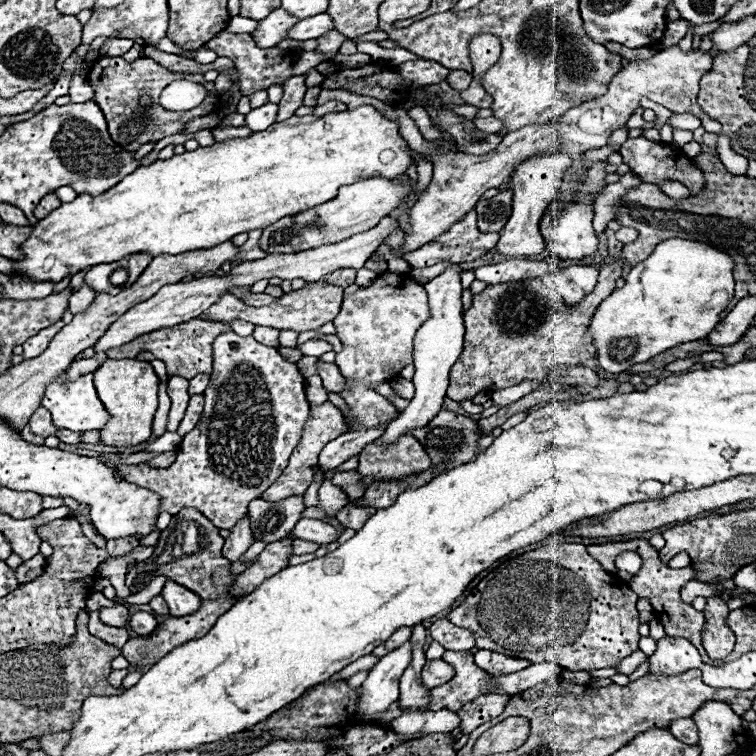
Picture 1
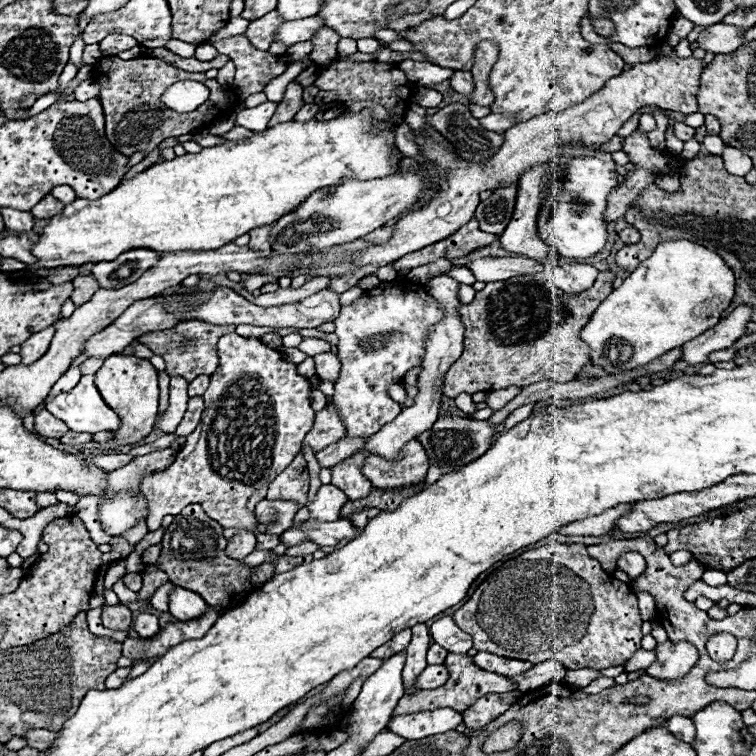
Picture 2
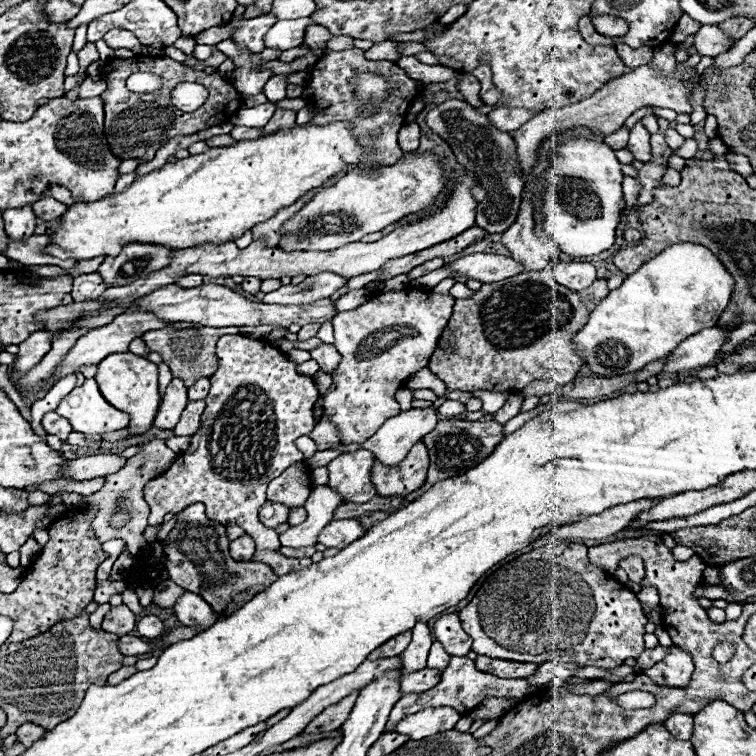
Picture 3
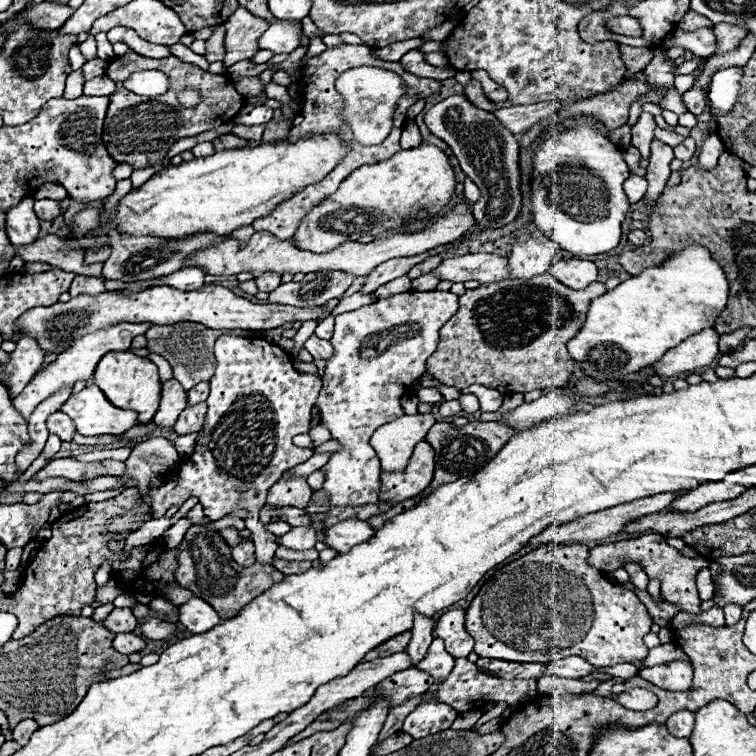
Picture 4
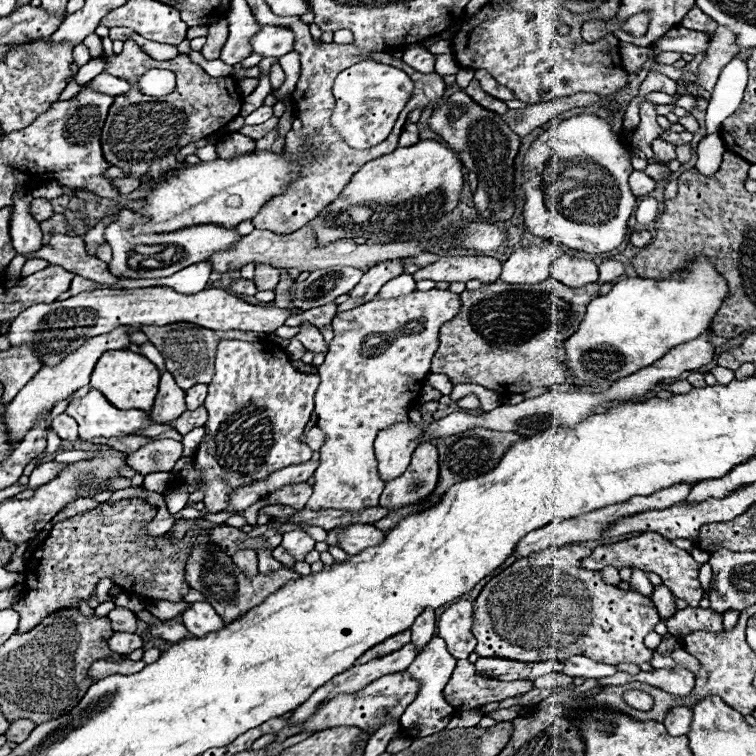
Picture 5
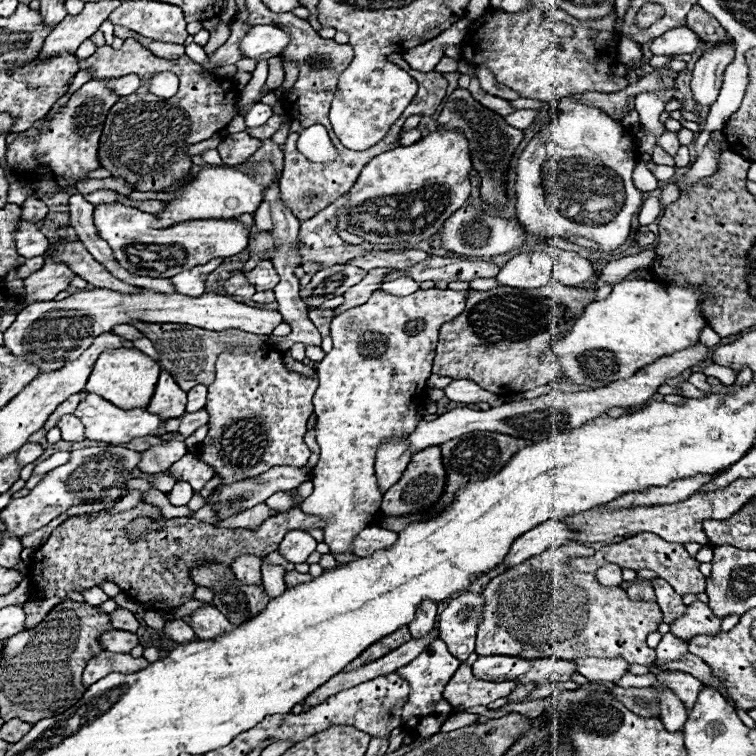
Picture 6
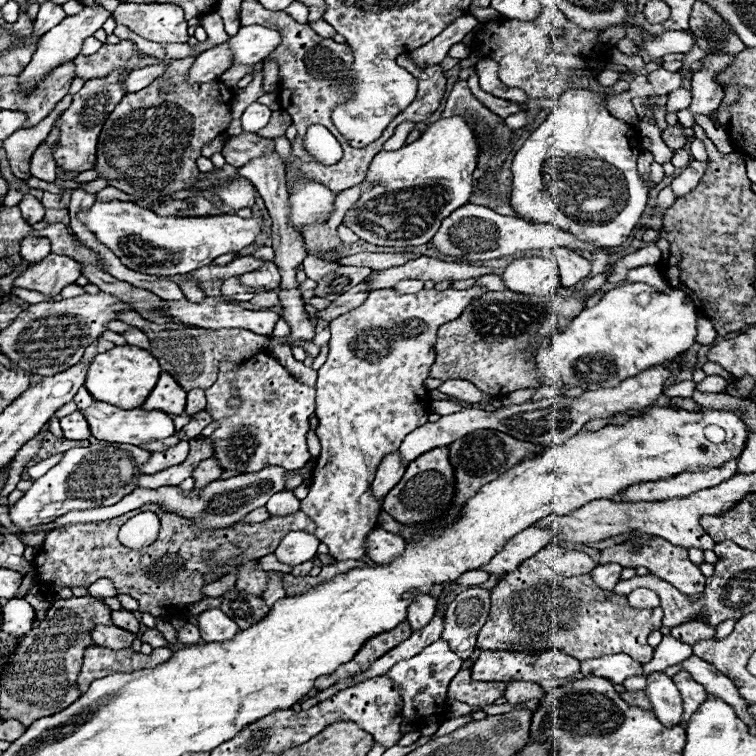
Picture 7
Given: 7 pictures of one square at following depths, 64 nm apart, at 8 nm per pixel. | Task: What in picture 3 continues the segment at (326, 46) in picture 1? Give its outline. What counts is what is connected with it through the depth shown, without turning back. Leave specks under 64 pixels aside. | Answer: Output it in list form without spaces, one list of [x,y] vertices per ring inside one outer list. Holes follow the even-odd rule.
[[[312,24],[306,28],[306,36],[304,36],[304,44],[308,44],[310,48],[324,48],[326,40],[330,38],[330,32],[326,32],[326,28]]]

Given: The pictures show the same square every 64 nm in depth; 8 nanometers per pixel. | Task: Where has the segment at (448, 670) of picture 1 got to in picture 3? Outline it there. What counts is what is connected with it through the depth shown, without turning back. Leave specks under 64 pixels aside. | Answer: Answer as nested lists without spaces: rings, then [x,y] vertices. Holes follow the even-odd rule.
[[[418,670],[418,672],[410,672],[410,674],[402,674],[400,676],[400,692],[404,694],[412,694],[412,692],[420,692],[420,690],[430,690],[432,686],[436,686],[436,682],[440,682],[440,672],[438,670]]]

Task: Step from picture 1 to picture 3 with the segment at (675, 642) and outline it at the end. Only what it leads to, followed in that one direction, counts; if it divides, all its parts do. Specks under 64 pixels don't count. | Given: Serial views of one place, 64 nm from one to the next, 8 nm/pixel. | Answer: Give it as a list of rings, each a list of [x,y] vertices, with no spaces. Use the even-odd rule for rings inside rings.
[[[670,646],[670,654],[650,670],[644,670],[644,674],[660,686],[688,686],[692,670],[692,658],[682,648]]]

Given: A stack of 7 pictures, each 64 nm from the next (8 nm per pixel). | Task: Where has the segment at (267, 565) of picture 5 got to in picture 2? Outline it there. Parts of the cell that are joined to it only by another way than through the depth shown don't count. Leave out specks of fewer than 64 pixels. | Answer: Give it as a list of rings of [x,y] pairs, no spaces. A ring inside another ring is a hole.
[[[226,334],[218,340],[218,356],[220,364],[210,376],[210,388],[204,394],[206,408],[198,430],[186,438],[184,448],[176,454],[170,468],[146,474],[140,484],[140,490],[148,500],[148,530],[158,530],[166,514],[180,514],[188,504],[202,504],[204,512],[224,528],[246,528],[254,532],[258,538],[255,549],[276,548],[280,538],[258,530],[254,508],[256,502],[266,498],[268,484],[296,458],[304,436],[312,428],[312,388],[308,378],[296,372],[296,364],[286,362],[278,350],[268,348],[258,338]]]

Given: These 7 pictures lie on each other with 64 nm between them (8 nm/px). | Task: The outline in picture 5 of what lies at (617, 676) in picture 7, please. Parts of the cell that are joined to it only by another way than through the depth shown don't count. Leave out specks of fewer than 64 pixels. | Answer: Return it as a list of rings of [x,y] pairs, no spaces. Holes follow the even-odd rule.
[[[572,656],[568,660],[562,662],[564,664],[564,670],[562,674],[568,674],[572,678],[576,676],[582,676],[586,680],[594,678],[594,680],[600,680],[600,678],[608,678],[608,676],[614,676],[618,672],[618,666],[616,664],[602,664],[602,662],[594,662],[586,656]]]

